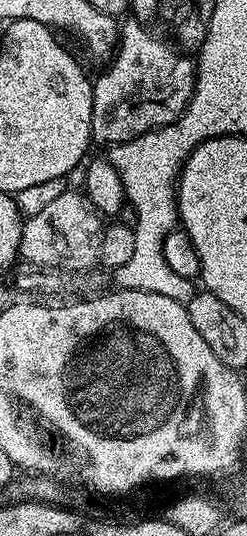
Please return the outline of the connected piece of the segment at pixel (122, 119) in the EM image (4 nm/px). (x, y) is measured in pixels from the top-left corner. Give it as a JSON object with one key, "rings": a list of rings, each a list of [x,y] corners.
{"rings":[[[139,19],[124,20],[119,30],[119,47],[107,69],[94,78],[91,136],[108,146],[137,139],[154,129],[172,125],[187,110],[195,90],[197,65],[174,40],[162,37]]]}

